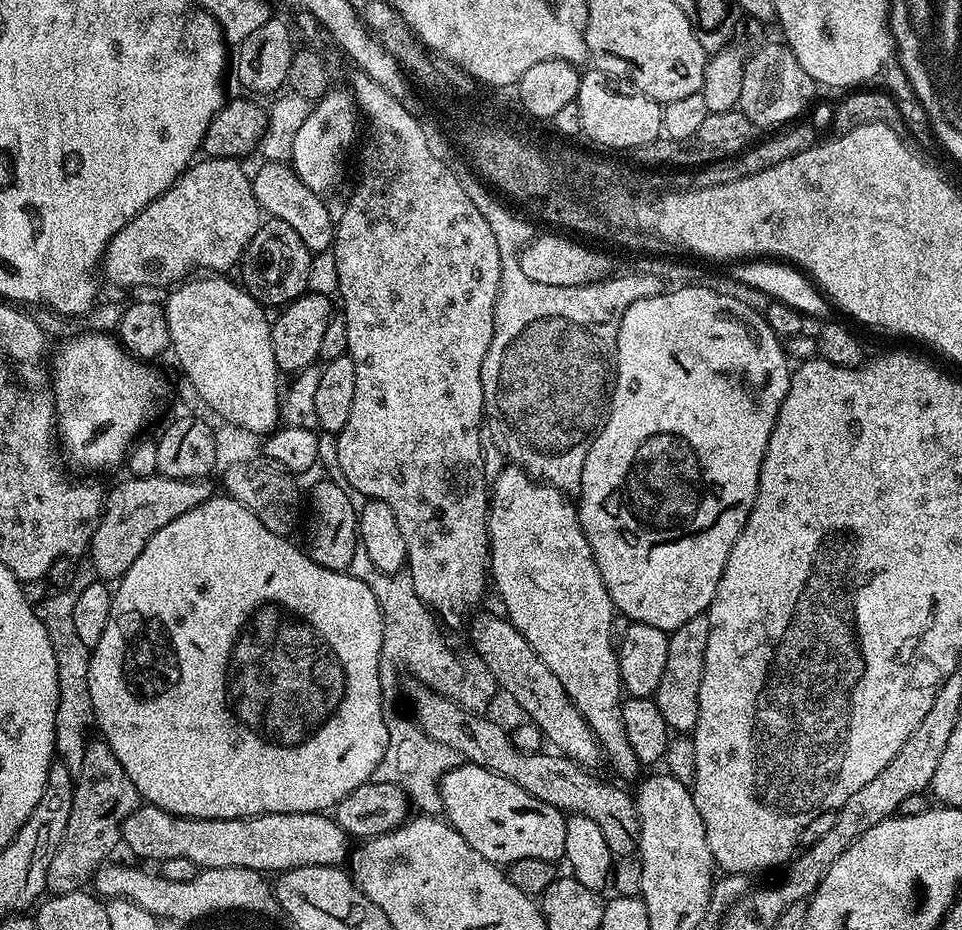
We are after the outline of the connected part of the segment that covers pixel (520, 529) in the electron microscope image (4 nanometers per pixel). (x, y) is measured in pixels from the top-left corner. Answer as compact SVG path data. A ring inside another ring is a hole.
M519 466L507 467L508 468L501 470L500 477L498 477L497 480L494 480L494 483L491 485L490 499L488 502L488 539L490 541L491 583L494 585L494 588L496 584L496 592L500 595L501 602L504 603L505 610L503 609L503 611L506 613L506 619L518 629L522 634L522 638L526 638L526 642L530 642L530 646L536 651L538 658L542 658L542 662L546 662L546 666L550 666L554 678L558 678L558 682L562 682L566 694L572 699L576 709L584 715L584 720L590 726L590 730L596 735L596 741L600 744L603 759L605 761L608 759L609 766L621 776L621 778L619 777L621 781L632 779L635 781L637 777L641 775L642 765L638 758L638 754L634 754L634 746L630 746L630 738L626 738L620 666L618 664L618 648L614 643L614 636L612 640L612 619L617 619L618 613L616 607L612 604L612 599L606 590L606 586L602 582L602 576L596 565L596 559L592 553L590 542L584 533L584 528L580 525L580 513L577 505L573 503L573 501L571 504L571 502L568 501L571 499L569 499L565 493L561 492L560 489L553 488L552 485L545 484L539 480L533 480L523 468Z

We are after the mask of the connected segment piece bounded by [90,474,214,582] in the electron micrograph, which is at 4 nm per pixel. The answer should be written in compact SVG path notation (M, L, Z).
M159 474L125 479L113 492L107 493L104 515L100 517L100 525L92 539L92 568L104 582L119 581L126 570L134 566L134 558L142 554L146 542L150 542L150 538L154 538L162 526L194 510L194 506L211 500L214 495L214 489L208 485L207 479L179 480Z

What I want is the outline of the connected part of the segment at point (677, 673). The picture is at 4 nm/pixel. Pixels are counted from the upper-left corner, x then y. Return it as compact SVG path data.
M707 615L690 618L678 630L670 633L666 650L666 670L662 682L658 682L655 702L662 710L669 729L673 733L691 734L698 722L698 686L702 686L702 670L706 666L706 642L710 642L710 622Z

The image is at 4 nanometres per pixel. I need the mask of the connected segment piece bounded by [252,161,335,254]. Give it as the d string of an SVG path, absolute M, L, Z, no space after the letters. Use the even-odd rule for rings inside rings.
M265 161L261 165L256 176L254 174L252 178L255 200L261 209L269 217L284 221L293 227L310 252L317 254L329 251L335 239L335 219L324 204L324 198L308 188L289 163Z

